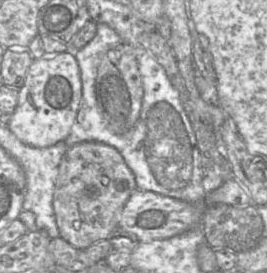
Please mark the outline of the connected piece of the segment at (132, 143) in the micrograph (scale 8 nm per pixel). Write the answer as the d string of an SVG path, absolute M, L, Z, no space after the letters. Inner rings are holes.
M97 23L94 38L74 51L80 69L82 98L75 123L65 140L67 147L81 142L102 142L117 149L135 176L139 190L176 198L199 205L206 196L203 185L201 157L189 117L178 90L171 84L165 69L144 48L134 47L143 85L143 99L135 127L125 134L114 134L106 126L99 111L95 81L103 55L122 43L120 36L108 25Z

